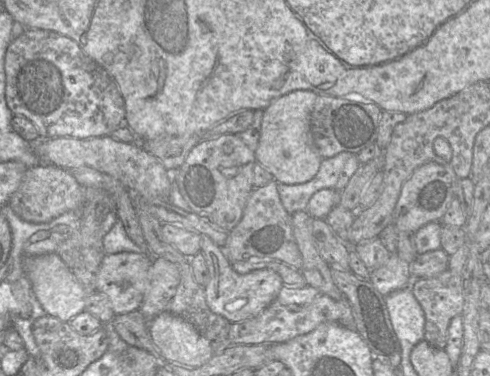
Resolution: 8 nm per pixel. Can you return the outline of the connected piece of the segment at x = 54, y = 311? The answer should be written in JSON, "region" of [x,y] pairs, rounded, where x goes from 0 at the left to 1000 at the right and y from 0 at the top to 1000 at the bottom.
{"region":[[[96,673],[49,689],[49,718],[67,777],[94,835],[139,856],[171,827],[178,779],[149,726],[114,673]]]}

